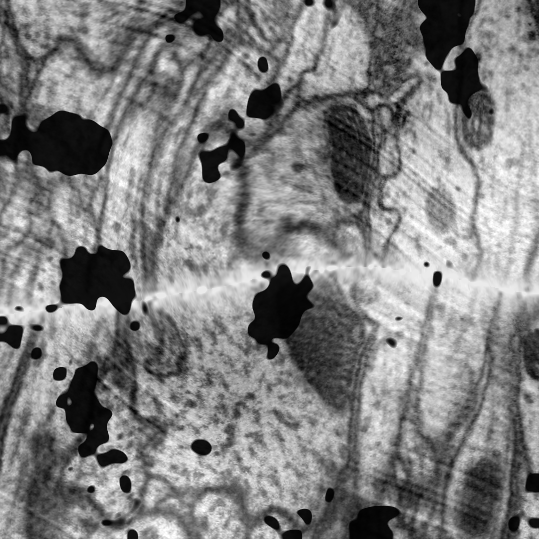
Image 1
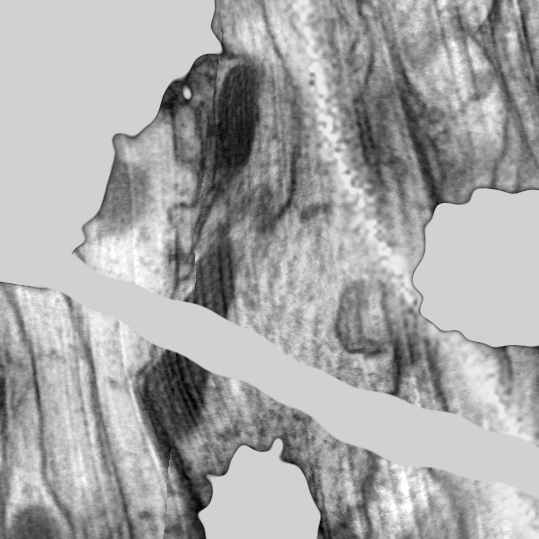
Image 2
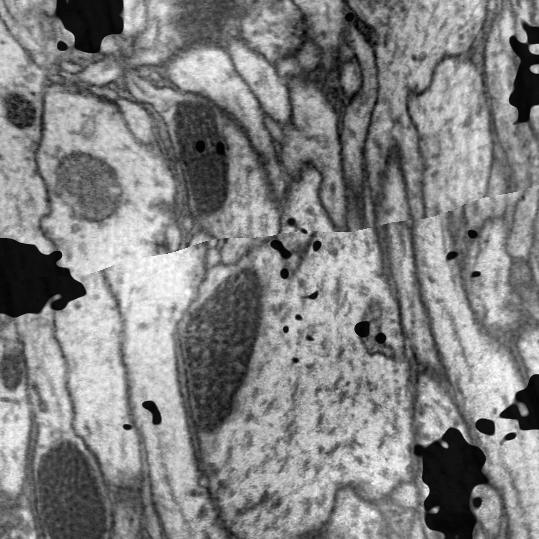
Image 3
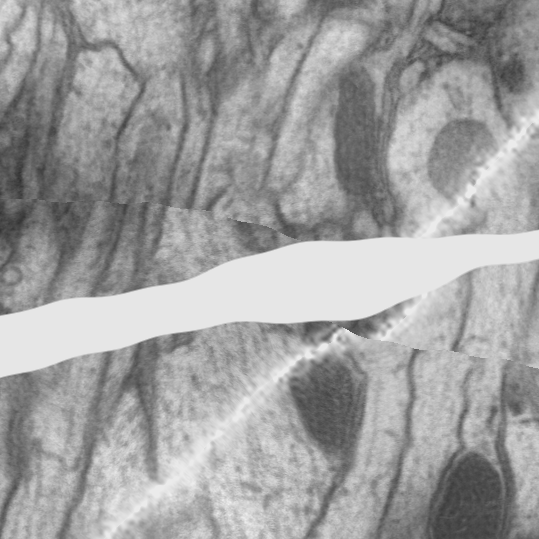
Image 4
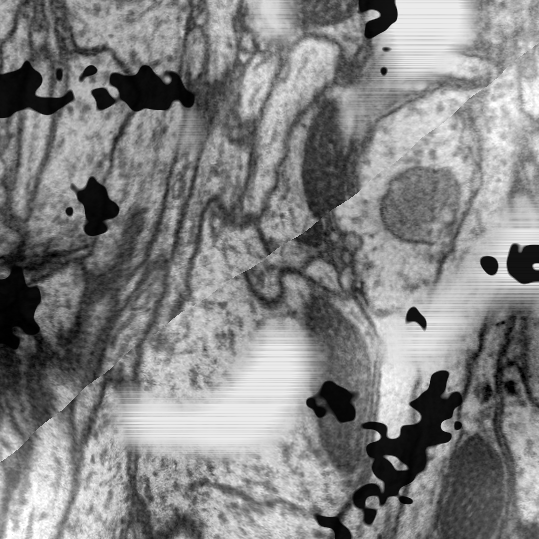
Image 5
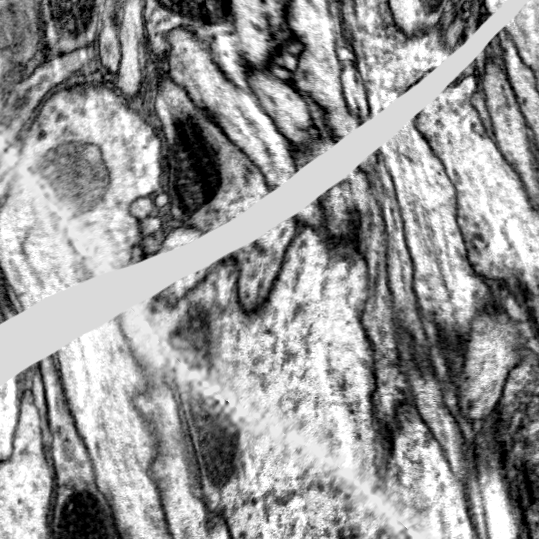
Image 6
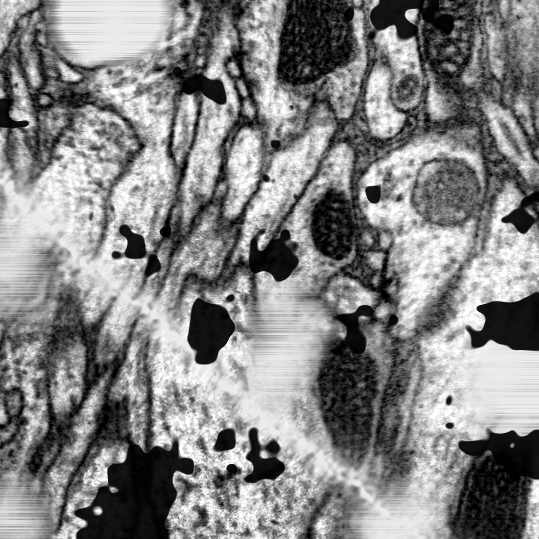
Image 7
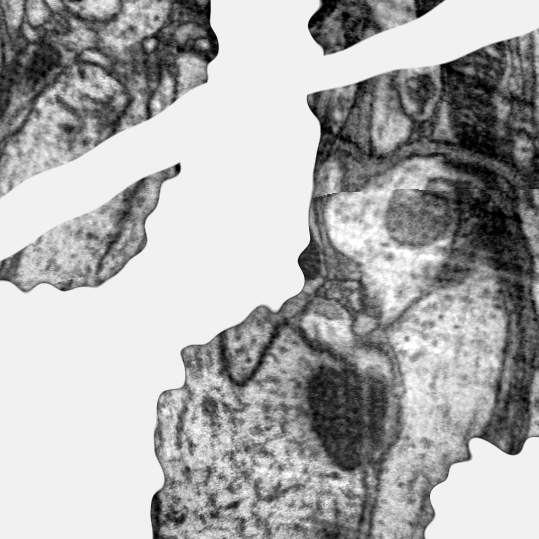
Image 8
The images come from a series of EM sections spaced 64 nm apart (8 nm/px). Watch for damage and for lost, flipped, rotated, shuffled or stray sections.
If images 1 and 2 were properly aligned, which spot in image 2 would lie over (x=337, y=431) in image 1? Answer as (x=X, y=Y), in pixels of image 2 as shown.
(x=186, y=445)

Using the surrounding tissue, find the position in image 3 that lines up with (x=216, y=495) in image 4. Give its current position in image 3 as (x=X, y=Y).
(x=329, y=485)

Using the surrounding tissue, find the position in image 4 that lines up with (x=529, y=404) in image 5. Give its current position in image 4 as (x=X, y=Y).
(x=532, y=423)

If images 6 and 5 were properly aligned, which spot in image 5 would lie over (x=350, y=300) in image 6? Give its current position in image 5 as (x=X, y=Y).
(x=201, y=280)

